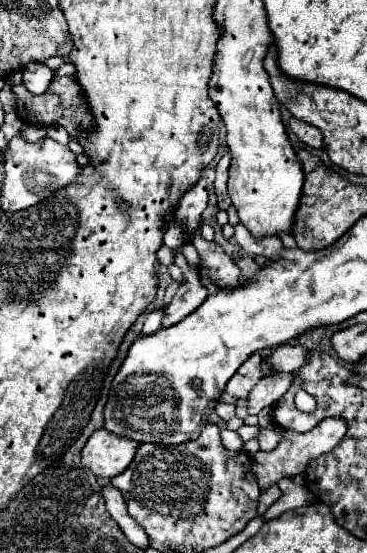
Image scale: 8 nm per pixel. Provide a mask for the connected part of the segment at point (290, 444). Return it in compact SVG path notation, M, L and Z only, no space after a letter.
M329 416L323 418L313 430L309 432L295 432L295 430L285 430L283 432L283 440L279 442L279 446L273 452L257 452L253 458L253 472L257 474L257 482L261 482L261 490L265 490L271 484L277 484L277 480L281 480L283 476L295 476L299 472L303 472L307 468L307 464L311 460L315 460L319 454L331 452L347 434L349 426L345 422L345 418L341 416Z

